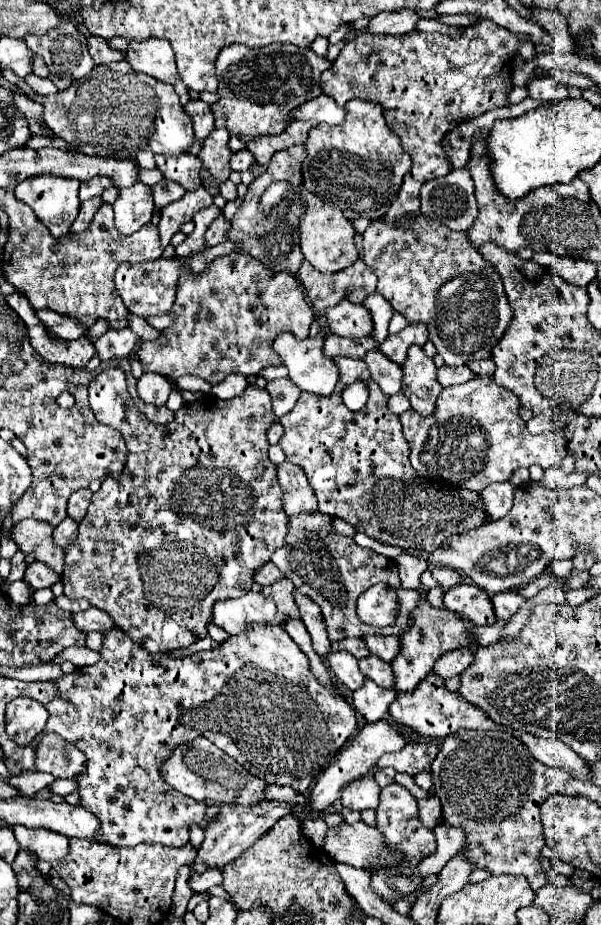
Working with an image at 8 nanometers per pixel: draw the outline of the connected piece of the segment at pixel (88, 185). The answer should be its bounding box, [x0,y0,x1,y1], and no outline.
[78,176,114,200]

